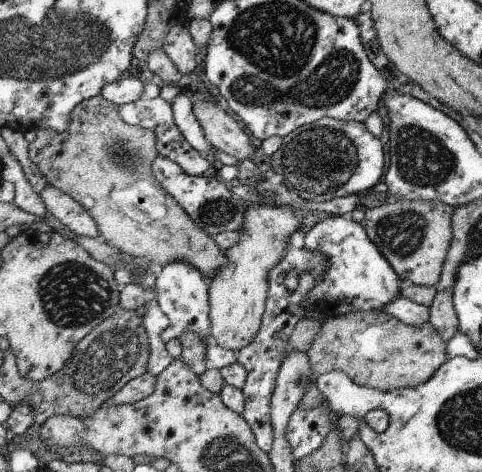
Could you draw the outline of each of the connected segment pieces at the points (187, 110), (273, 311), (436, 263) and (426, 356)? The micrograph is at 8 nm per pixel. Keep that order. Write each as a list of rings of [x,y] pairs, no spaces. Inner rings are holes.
[[[183,91],[181,94],[178,94],[174,98],[171,107],[176,126],[178,126],[184,138],[194,150],[197,150],[202,156],[209,159],[218,159],[223,165],[236,167],[238,164],[237,158],[230,156],[230,154],[224,154],[222,150],[217,150],[203,137],[202,128],[200,128],[196,116],[194,116],[192,101],[188,93]]]
[[[291,243],[286,246],[286,256],[268,272],[268,298],[266,308],[261,318],[261,325],[254,340],[236,352],[237,361],[246,368],[248,378],[242,389],[245,398],[245,407],[240,414],[252,429],[257,445],[266,453],[273,445],[274,428],[271,422],[271,396],[275,389],[275,380],[286,344],[292,336],[295,324],[308,312],[308,294],[314,284],[322,280],[328,268],[328,258],[320,252],[308,252],[298,249]]]
[[[389,200],[365,206],[366,234],[394,268],[401,281],[437,285],[452,240],[453,207],[440,201]]]
[[[343,312],[328,316],[320,332],[314,336],[307,356],[313,376],[322,376],[331,370],[345,372],[358,386],[381,391],[414,388],[424,384],[448,360],[446,345],[430,321],[422,326],[408,326],[385,312]]]

